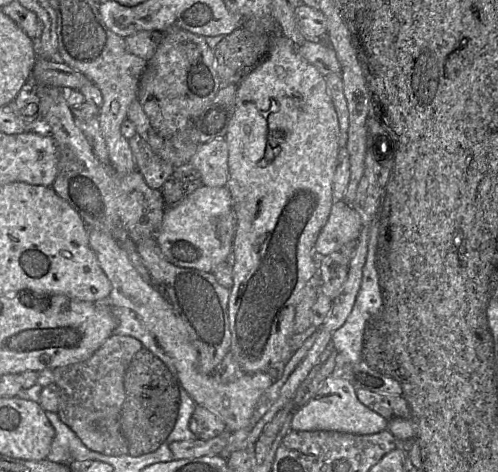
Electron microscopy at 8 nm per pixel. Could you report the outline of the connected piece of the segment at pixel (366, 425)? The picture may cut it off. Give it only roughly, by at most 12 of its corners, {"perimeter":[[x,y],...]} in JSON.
{"perimeter":[[329,376],[292,421],[294,431],[357,435],[388,429],[356,387]]}

